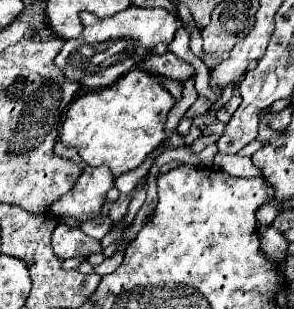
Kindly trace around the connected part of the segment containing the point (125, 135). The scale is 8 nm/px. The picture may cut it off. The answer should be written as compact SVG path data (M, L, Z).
M135 67L111 87L77 97L61 125L59 141L65 147L75 147L87 165L107 165L113 177L119 177L137 169L147 155L161 145L167 113L173 105L175 99L163 89L159 77Z

